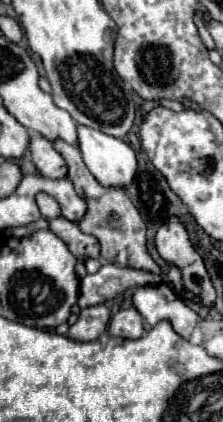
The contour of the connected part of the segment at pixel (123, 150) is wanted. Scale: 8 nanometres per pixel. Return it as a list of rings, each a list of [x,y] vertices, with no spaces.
[[[78,125],[78,141],[86,167],[104,187],[128,189],[136,177],[138,159],[124,139]]]

